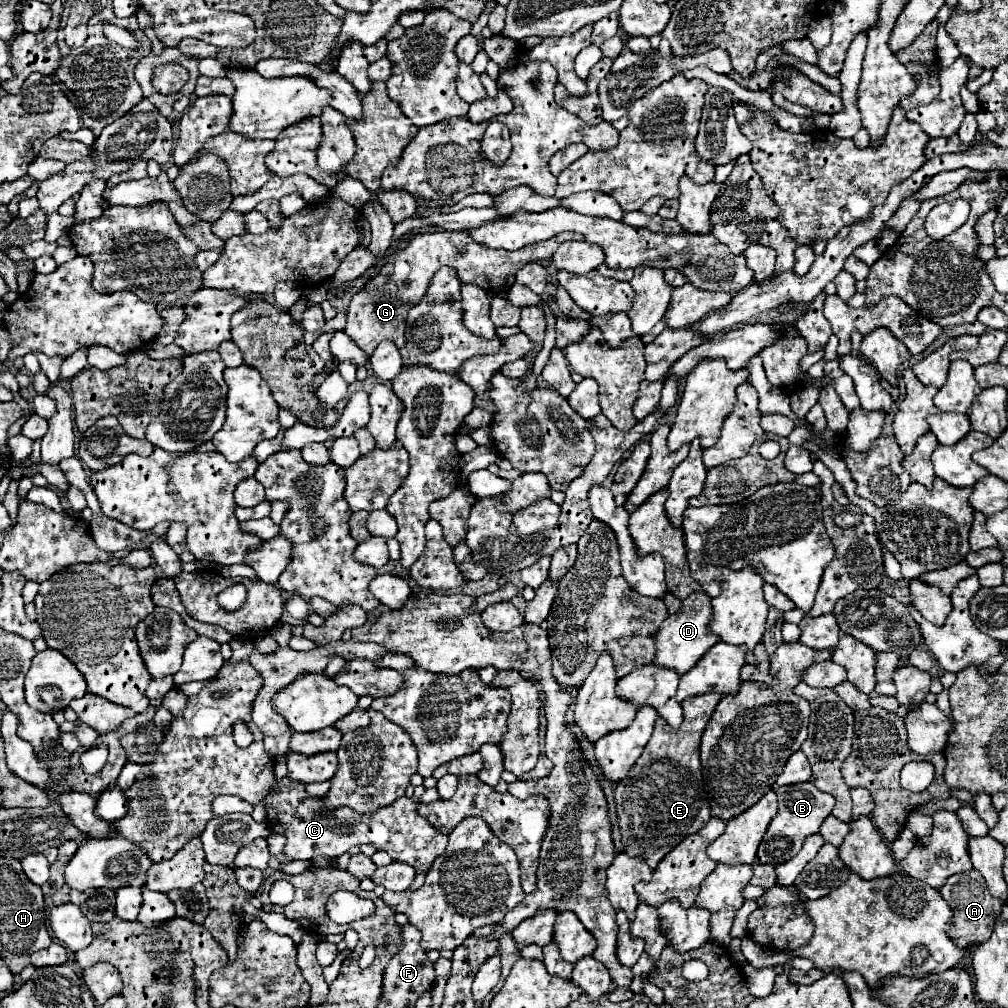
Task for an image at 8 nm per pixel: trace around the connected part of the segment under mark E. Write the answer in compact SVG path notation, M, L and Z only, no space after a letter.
M720 692L686 698L682 702L684 720L676 730L658 718L640 760L630 768L630 776L614 788L624 850L630 856L644 856L652 870L678 840L698 832L710 820L710 804L706 804L700 766L700 738L720 698Z

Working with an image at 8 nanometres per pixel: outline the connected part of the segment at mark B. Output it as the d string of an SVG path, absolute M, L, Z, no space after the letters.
M802 782L802 784L794 784L794 786L780 786L776 790L778 794L778 814L772 818L758 854L756 854L756 864L784 864L788 862L792 856L796 856L802 848L802 842L806 836L816 834L822 826L822 822L830 816L830 812L834 810L834 796L820 792L812 782Z

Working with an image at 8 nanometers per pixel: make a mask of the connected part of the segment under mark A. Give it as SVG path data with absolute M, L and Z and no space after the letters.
M972 868L970 872L958 872L956 876L950 876L950 880L946 880L946 884L940 888L940 894L954 912L952 924L948 926L946 932L958 946L976 946L990 938L994 922L1000 916L1004 902L990 896L988 886L978 870Z

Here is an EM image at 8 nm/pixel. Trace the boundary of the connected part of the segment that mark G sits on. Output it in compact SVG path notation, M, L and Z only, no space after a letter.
M466 230L416 234L404 250L396 252L380 268L380 272L352 296L348 306L348 322L342 332L346 332L368 356L376 350L376 346L382 340L392 340L398 348L404 348L406 314L412 306L416 306L426 296L426 288L430 286L430 280L438 268L451 266L454 270L458 270L458 278L464 284L476 284L490 294L496 294L500 290L508 290L514 284L516 272L524 264L550 260L556 248L566 240L584 240L584 238L576 232L562 232L550 240L530 244L526 248L510 252L510 250L492 250L492 248L486 248L484 244L474 242Z

